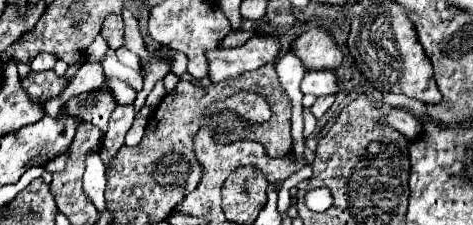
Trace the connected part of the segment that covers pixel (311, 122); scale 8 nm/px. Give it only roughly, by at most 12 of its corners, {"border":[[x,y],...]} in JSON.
{"border":[[303,107],[303,136],[306,141],[317,123],[311,107]]}

